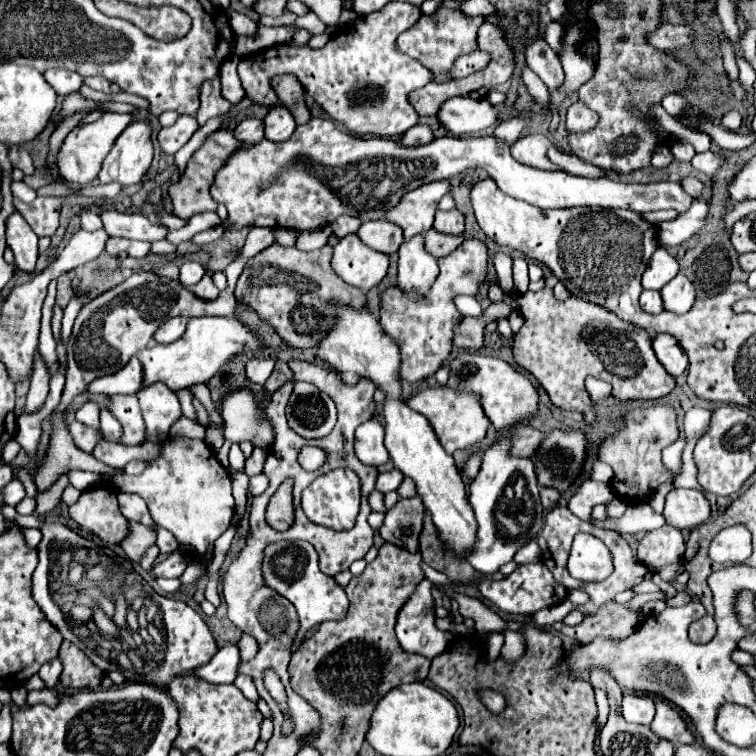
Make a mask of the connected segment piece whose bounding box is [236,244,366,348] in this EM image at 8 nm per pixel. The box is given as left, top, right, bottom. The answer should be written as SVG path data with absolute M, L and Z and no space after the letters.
M272 244L246 264L236 284L236 296L252 306L264 322L274 326L290 346L312 348L322 340L326 330L330 330L334 320L332 308L328 306L330 300L352 304L354 308L366 304L366 296L358 288L344 284L344 280L332 270L330 260L332 246L314 252L300 252L296 248Z

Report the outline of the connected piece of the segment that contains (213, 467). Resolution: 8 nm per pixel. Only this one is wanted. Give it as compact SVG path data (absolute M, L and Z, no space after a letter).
M170 438L158 460L150 462L140 476L112 478L116 490L138 494L146 500L152 520L174 534L178 544L196 548L206 560L212 558L214 540L230 526L234 516L232 482L228 470L216 460L204 440Z

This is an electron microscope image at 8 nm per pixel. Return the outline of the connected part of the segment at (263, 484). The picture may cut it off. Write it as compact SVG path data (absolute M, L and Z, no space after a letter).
M262 473L249 478L249 487L253 486L251 493L254 497L262 494L269 485L267 477Z

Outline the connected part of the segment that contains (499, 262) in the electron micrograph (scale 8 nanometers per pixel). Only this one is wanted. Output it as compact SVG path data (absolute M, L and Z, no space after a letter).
M498 252L494 256L494 268L498 272L498 282L500 282L500 288L504 292L510 292L514 282L512 282L512 258L508 254L502 254Z

